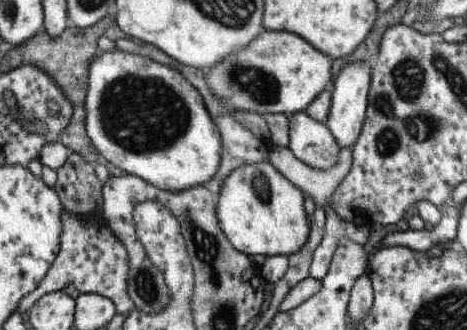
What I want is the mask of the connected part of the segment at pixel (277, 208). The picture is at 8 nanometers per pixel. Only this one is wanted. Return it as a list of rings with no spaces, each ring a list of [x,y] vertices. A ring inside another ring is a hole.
[[[272,163],[240,164],[222,185],[217,196],[217,213],[222,231],[240,252],[289,256],[298,252],[311,234],[311,223],[304,208],[305,196]]]

